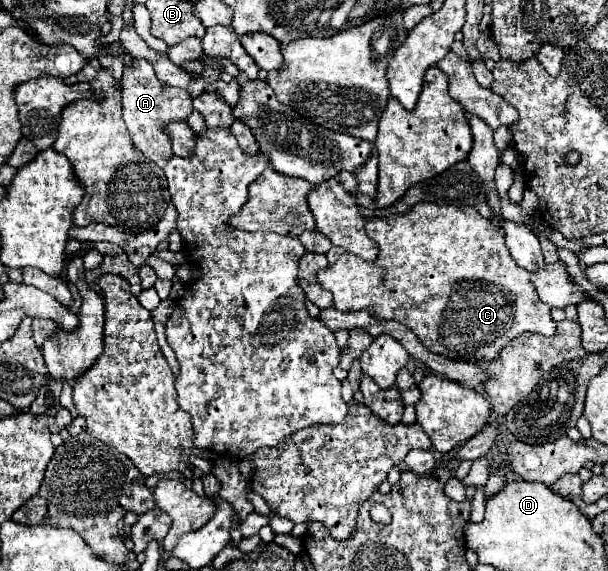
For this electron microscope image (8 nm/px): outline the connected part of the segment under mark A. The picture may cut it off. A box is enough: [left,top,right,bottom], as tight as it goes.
[121,60,193,168]

